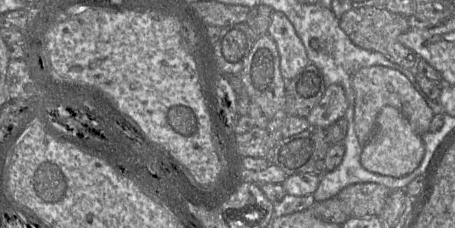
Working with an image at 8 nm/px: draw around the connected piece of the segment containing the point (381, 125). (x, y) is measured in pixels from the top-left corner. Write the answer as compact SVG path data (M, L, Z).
M384 106L376 119L371 138L362 147L360 163L368 171L395 178L412 173L425 154L422 137L417 134L407 118L395 107Z

